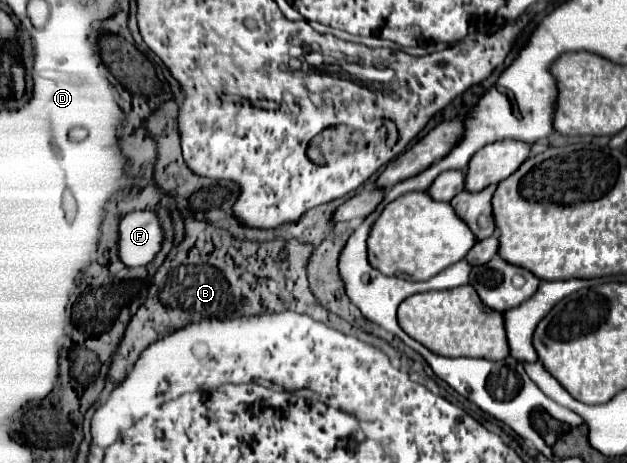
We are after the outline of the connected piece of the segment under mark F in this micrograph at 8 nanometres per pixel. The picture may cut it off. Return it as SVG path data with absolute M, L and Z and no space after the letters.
M137 210L121 218L117 254L125 266L145 266L159 252L163 232L155 212Z

